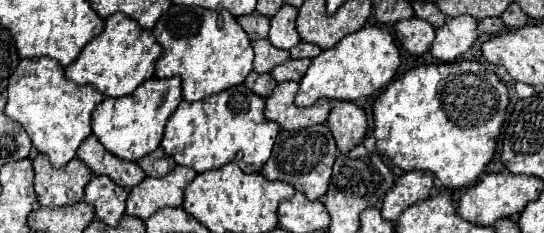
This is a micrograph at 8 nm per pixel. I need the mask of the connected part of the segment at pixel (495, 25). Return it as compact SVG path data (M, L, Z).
M483 18L483 20L479 20L479 32L499 34L503 28L505 28L505 24L503 24L501 18Z

